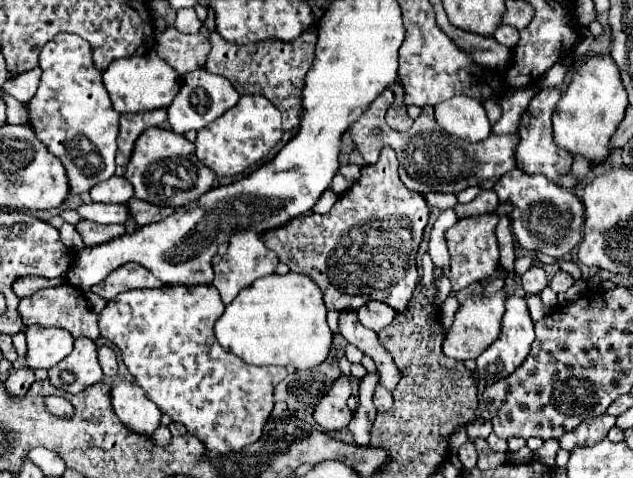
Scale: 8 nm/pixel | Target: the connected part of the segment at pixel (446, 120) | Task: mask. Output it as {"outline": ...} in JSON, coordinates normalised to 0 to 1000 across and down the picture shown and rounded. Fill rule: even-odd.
{"outline":[[[716,201],[690,218],[687,251],[700,272],[738,297],[760,297],[776,276],[776,255],[763,218],[741,201]]]}

